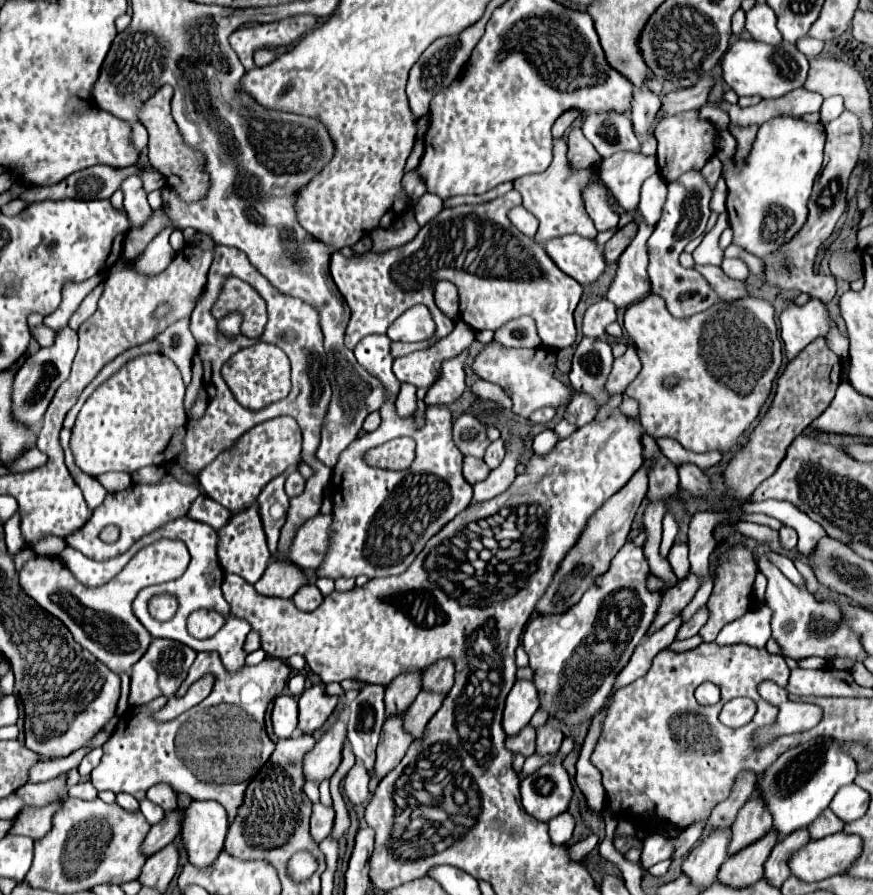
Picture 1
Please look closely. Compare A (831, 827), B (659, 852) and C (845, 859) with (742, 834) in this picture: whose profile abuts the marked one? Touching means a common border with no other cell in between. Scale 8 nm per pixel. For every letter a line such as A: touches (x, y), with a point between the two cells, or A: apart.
A: apart
B: apart
C: apart

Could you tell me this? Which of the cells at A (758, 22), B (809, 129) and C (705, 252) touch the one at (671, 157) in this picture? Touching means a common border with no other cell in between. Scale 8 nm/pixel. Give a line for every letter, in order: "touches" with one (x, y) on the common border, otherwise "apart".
A: apart
B: touches (715, 142)
C: apart

